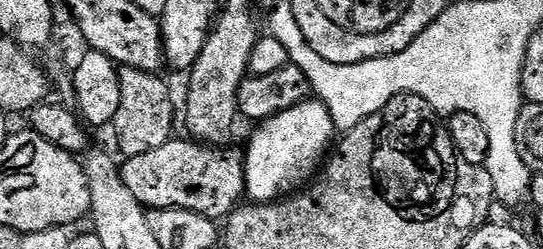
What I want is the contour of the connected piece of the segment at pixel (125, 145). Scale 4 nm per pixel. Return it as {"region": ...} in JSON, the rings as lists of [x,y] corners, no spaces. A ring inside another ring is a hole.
{"region":[[[119,68],[119,81],[121,82],[121,106],[117,106],[115,123],[115,140],[123,151],[124,157],[137,154],[149,154],[149,150],[157,150],[157,146],[165,146],[165,142],[172,139],[175,128],[175,104],[171,101],[171,88],[162,80],[162,75],[136,68]]]}

